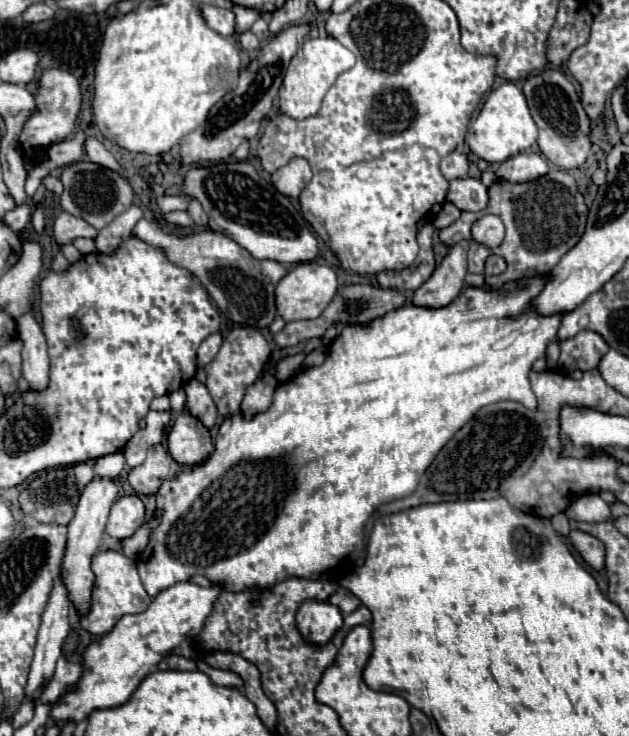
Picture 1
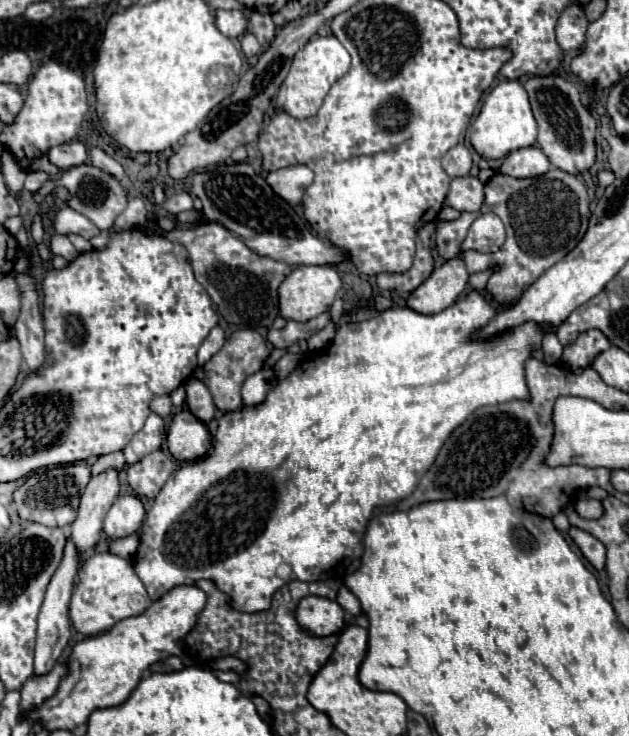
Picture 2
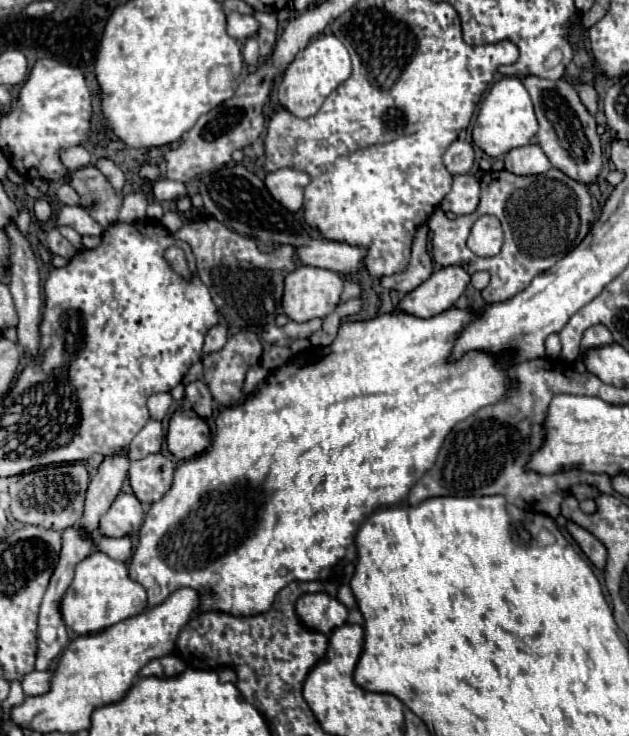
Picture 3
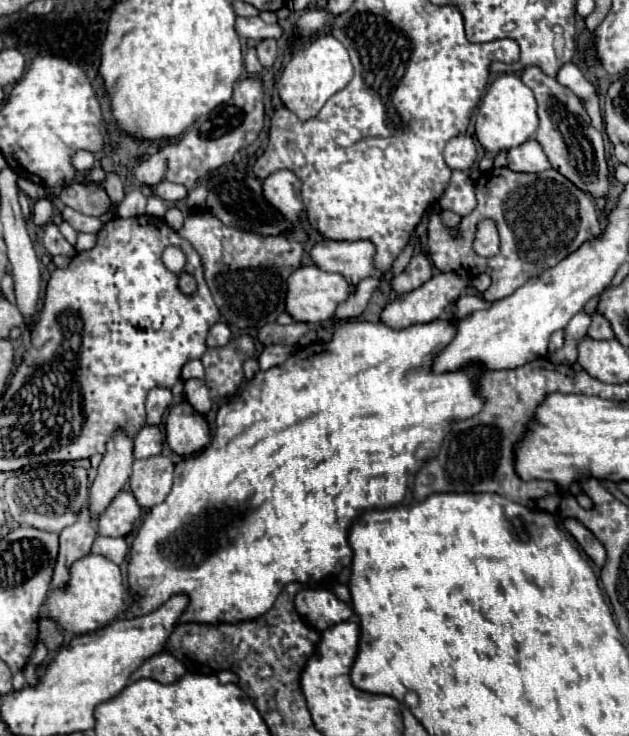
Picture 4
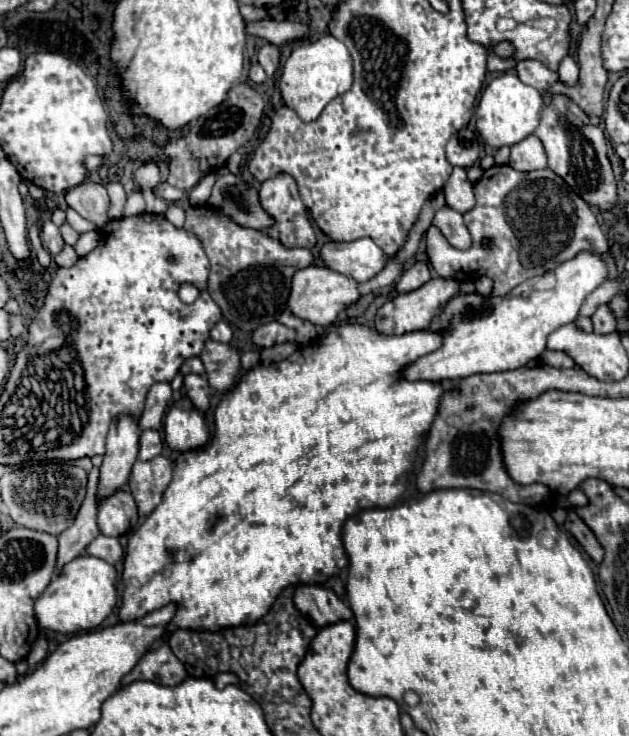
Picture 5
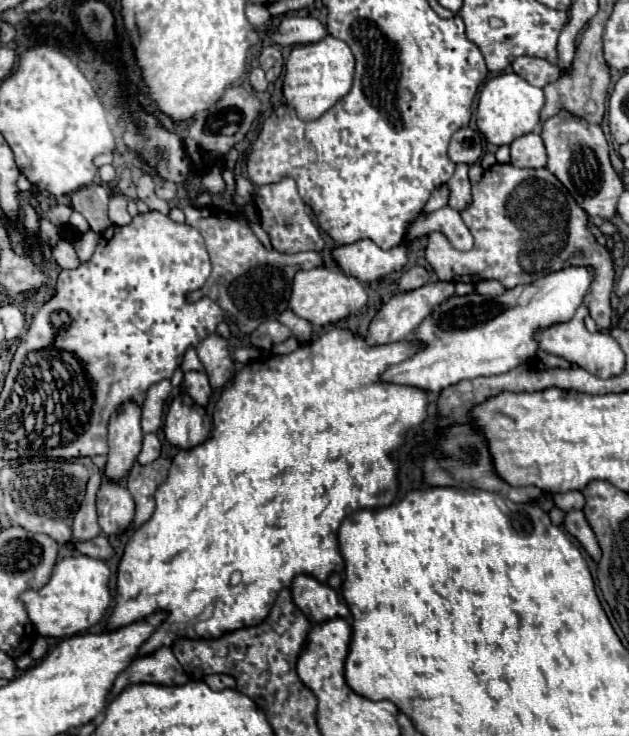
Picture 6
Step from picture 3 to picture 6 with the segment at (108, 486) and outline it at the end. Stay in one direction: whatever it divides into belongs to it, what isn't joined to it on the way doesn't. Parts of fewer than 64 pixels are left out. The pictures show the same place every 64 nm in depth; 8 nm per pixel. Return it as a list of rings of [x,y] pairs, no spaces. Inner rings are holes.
[[[126,402],[120,410],[120,414],[116,412],[110,418],[110,426],[108,426],[108,460],[104,466],[104,480],[112,480],[112,482],[120,482],[132,468],[132,464],[136,462],[136,456],[140,454],[142,448],[142,430],[140,430],[140,408],[134,402]]]

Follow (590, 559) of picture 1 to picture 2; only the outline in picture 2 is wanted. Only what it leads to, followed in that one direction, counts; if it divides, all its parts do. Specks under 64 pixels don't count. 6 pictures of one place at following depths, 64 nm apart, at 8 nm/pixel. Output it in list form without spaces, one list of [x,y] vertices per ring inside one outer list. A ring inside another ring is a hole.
[[[570,528],[570,538],[574,540],[574,544],[580,548],[580,552],[584,554],[584,558],[596,568],[602,570],[604,568],[604,560],[606,560],[606,548],[604,544],[600,544],[600,540],[596,540],[592,534],[580,530],[580,528]]]

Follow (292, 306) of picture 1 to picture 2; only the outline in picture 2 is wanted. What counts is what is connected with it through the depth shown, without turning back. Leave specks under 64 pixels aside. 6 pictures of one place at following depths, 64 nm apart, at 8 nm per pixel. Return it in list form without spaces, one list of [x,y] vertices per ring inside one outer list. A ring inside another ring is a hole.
[[[300,264],[280,284],[280,300],[278,300],[280,314],[286,320],[298,320],[298,322],[316,318],[318,314],[326,312],[332,306],[340,288],[342,288],[340,276],[332,266],[304,266],[304,264]]]

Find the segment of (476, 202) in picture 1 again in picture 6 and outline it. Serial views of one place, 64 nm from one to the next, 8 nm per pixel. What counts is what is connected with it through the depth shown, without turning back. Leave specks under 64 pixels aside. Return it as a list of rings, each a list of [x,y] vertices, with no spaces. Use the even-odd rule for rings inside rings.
[[[466,164],[456,166],[452,180],[448,180],[448,190],[450,190],[450,198],[448,198],[450,208],[454,208],[454,210],[468,208],[468,204],[472,202],[472,194],[470,194],[470,180],[468,180]]]

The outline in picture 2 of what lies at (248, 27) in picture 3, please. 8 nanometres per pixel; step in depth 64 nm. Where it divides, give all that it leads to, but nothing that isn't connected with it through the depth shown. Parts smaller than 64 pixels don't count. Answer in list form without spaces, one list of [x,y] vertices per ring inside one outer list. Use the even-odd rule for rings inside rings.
[[[216,10],[216,28],[228,38],[238,38],[248,30],[248,20],[240,10]]]

